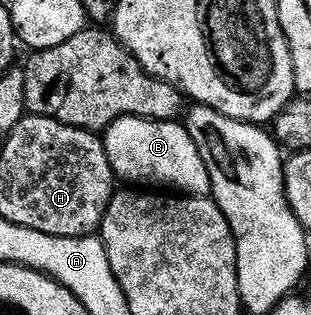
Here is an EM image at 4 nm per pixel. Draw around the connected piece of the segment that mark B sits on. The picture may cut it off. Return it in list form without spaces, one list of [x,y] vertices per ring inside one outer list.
[[[120,116],[117,120],[111,120],[107,128],[103,129],[102,139],[104,141],[104,149],[106,150],[106,158],[111,162],[113,177],[124,179],[124,182],[132,182],[128,180],[145,180],[148,186],[164,186],[160,184],[173,184],[175,191],[180,194],[189,196],[206,196],[211,193],[210,174],[206,174],[206,162],[202,162],[202,158],[198,154],[198,146],[194,146],[194,142],[189,137],[183,123],[177,122],[175,119],[170,120],[151,120],[149,116]]]

